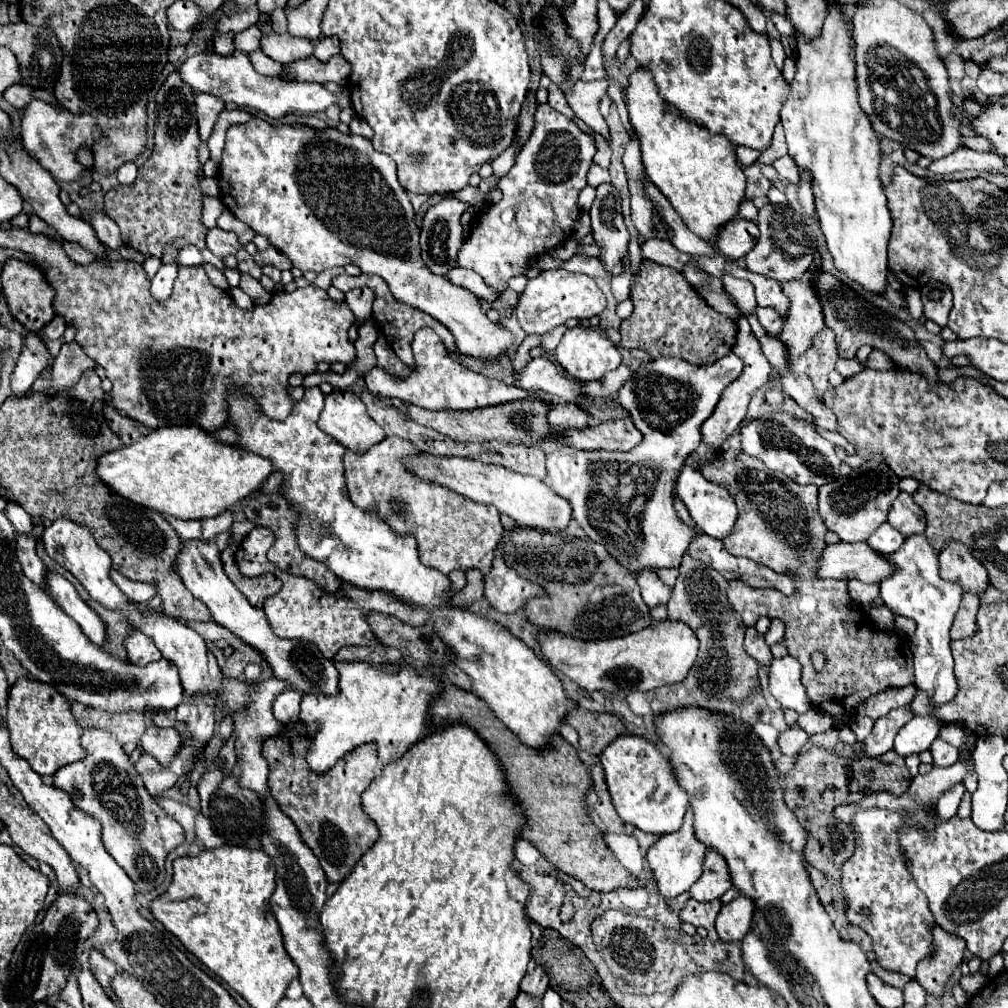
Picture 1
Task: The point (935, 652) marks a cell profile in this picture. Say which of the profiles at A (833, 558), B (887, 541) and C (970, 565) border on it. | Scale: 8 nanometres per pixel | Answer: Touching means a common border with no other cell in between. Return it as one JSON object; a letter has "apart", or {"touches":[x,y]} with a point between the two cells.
{"A":{"touches":[894,571]},"B":{"touches":[899,548]},"C":{"touches":[947,580]}}

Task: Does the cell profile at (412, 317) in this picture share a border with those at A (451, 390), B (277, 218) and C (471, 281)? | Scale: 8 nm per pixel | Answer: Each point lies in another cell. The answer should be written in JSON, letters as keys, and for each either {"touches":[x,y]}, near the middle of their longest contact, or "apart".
{"A":{"touches":[435,335]},"B":{"touches":[414,307]},"C":"apart"}

